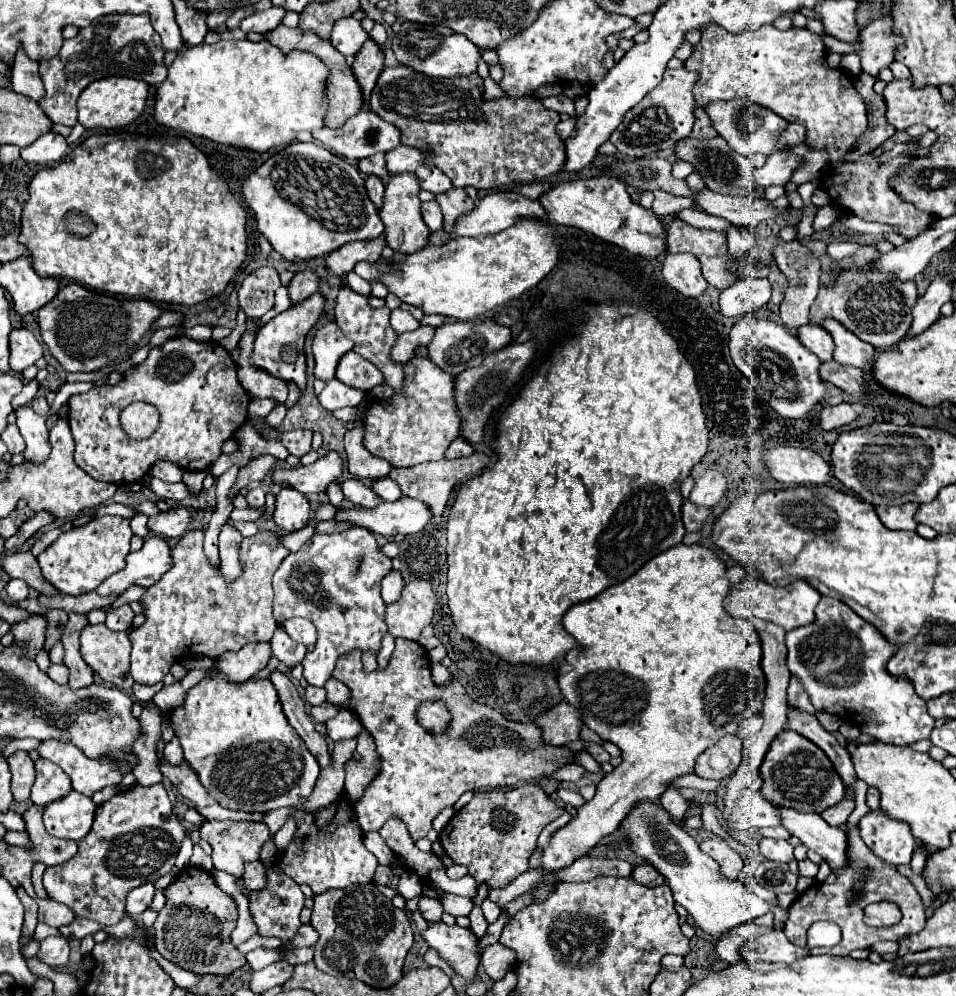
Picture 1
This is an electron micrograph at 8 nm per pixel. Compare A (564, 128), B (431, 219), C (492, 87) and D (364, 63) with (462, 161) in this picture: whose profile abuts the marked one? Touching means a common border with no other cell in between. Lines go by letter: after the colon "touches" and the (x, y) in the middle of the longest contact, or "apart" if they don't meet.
A: touches (557, 133)
B: apart
C: touches (485, 98)
D: touches (375, 83)

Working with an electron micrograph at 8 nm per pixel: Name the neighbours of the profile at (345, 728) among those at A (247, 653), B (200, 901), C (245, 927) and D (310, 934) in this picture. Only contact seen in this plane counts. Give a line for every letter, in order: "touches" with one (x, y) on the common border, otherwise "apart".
A: apart
B: apart
C: apart
D: apart

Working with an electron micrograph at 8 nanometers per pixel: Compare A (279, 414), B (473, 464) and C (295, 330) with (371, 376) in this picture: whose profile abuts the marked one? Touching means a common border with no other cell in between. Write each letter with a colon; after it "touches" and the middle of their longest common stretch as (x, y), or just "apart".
A: apart
B: apart
C: apart

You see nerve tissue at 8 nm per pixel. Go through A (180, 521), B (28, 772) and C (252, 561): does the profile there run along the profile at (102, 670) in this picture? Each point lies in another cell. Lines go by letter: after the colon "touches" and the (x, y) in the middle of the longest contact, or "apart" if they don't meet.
A: apart
B: apart
C: touches (129, 658)

